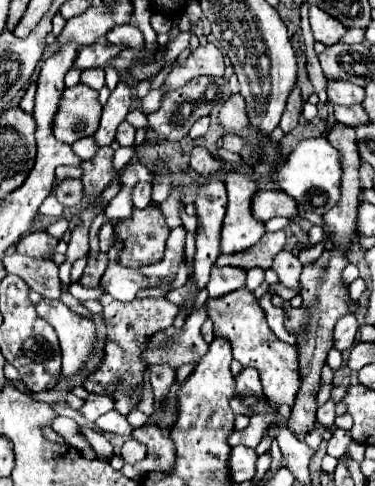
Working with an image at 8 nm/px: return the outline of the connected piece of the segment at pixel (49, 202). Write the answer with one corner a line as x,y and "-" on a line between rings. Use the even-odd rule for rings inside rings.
55,178
53,188
49,196
43,201
39,208
41,215
50,215
54,217
60,217
63,213
64,206
62,206
55,196
55,188
59,184
59,180

